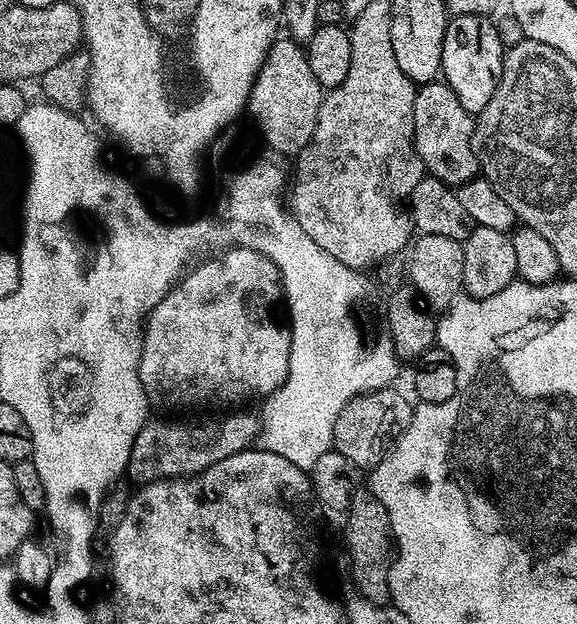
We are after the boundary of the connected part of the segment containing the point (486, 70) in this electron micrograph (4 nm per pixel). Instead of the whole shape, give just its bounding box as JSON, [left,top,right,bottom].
[441,16,506,115]

